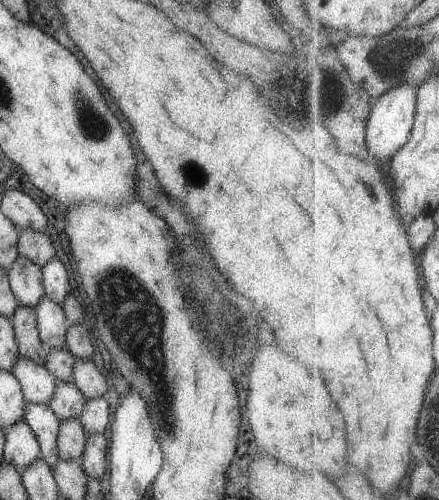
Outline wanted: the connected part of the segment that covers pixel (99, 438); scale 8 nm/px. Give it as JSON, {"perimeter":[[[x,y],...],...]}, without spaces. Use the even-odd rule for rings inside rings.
{"perimeter":[[[85,434],[86,444],[84,452],[80,456],[81,468],[88,478],[96,478],[100,481],[106,472],[106,452],[108,451],[108,440],[103,434]]]}

